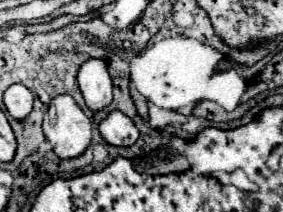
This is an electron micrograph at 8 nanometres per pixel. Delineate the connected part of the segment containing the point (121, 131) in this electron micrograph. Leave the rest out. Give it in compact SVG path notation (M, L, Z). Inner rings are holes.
M118 110L110 112L108 118L104 118L98 124L98 130L100 130L100 136L104 138L104 142L110 146L132 146L132 144L136 144L138 136L140 136L134 122Z

